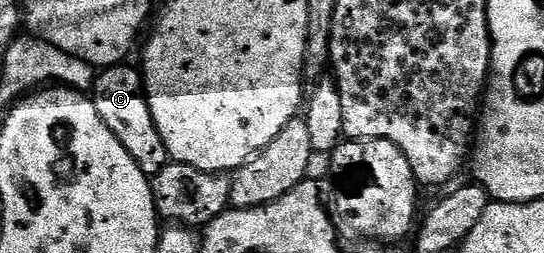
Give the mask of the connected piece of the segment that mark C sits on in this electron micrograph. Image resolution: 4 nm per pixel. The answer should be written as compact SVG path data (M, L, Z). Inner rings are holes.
M131 65L101 68L94 76L92 98L96 105L96 113L116 133L116 141L128 149L128 153L140 165L140 169L148 177L156 176L171 162L168 149L156 129L156 121L152 117L152 109L146 100L146 85L144 75Z

